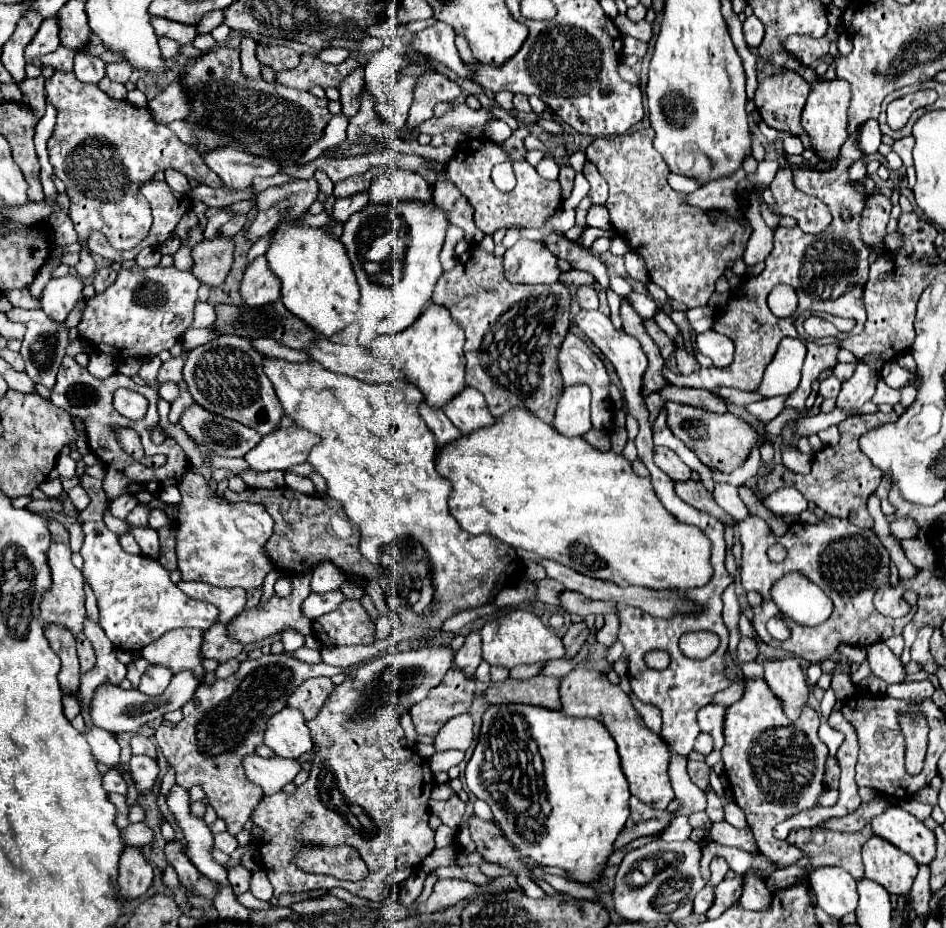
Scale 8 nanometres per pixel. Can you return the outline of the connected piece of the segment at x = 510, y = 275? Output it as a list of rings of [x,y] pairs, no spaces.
[[[525,238],[505,252],[503,266],[505,278],[515,284],[553,284],[561,276],[557,256],[543,242]]]

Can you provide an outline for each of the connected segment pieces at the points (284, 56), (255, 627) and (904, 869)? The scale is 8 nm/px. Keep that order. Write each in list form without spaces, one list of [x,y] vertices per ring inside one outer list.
[[[259,46],[257,58],[261,64],[269,64],[275,72],[279,72],[283,68],[295,68],[299,64],[299,54],[285,46],[275,46],[275,48]]]
[[[311,572],[309,574],[303,574],[301,578],[295,578],[293,580],[293,592],[289,598],[277,598],[273,596],[265,606],[257,606],[255,610],[247,610],[247,612],[241,612],[233,624],[229,626],[231,630],[231,636],[241,640],[241,644],[251,644],[251,642],[257,642],[257,640],[263,640],[271,634],[279,634],[287,628],[295,628],[299,630],[301,634],[311,634],[311,620],[307,620],[303,614],[301,614],[301,602],[309,596],[311,588],[309,588],[309,580],[311,580]]]
[[[875,834],[863,844],[861,856],[865,878],[885,886],[889,894],[899,896],[911,890],[917,876],[917,862],[909,854],[893,848],[891,842]]]

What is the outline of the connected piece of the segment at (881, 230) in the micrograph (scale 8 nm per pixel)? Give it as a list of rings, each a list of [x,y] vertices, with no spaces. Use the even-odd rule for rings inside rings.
[[[873,194],[865,198],[865,208],[861,212],[861,222],[859,222],[859,234],[861,240],[867,244],[877,244],[883,242],[885,238],[885,228],[891,212],[891,200],[883,194]]]

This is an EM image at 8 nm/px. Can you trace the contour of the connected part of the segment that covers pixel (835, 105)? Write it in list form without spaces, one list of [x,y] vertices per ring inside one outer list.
[[[809,66],[803,68],[801,76],[811,84],[811,92],[809,92],[809,98],[807,98],[805,108],[803,108],[801,124],[811,138],[811,144],[815,148],[815,152],[821,158],[835,158],[839,154],[841,146],[847,140],[847,110],[849,110],[849,102],[851,102],[849,82],[845,82],[843,78],[825,80]]]

